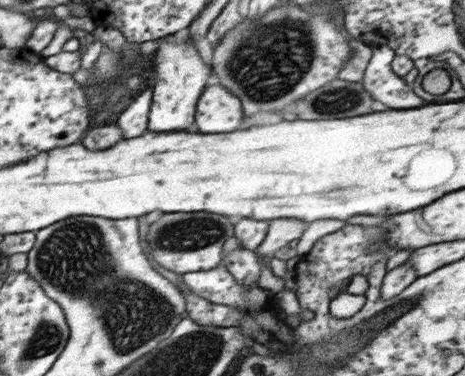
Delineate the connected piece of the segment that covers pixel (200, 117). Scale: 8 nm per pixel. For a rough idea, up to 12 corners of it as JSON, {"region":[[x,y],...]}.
{"region":[[220,83],[202,95],[197,131],[233,133],[244,102]]}

